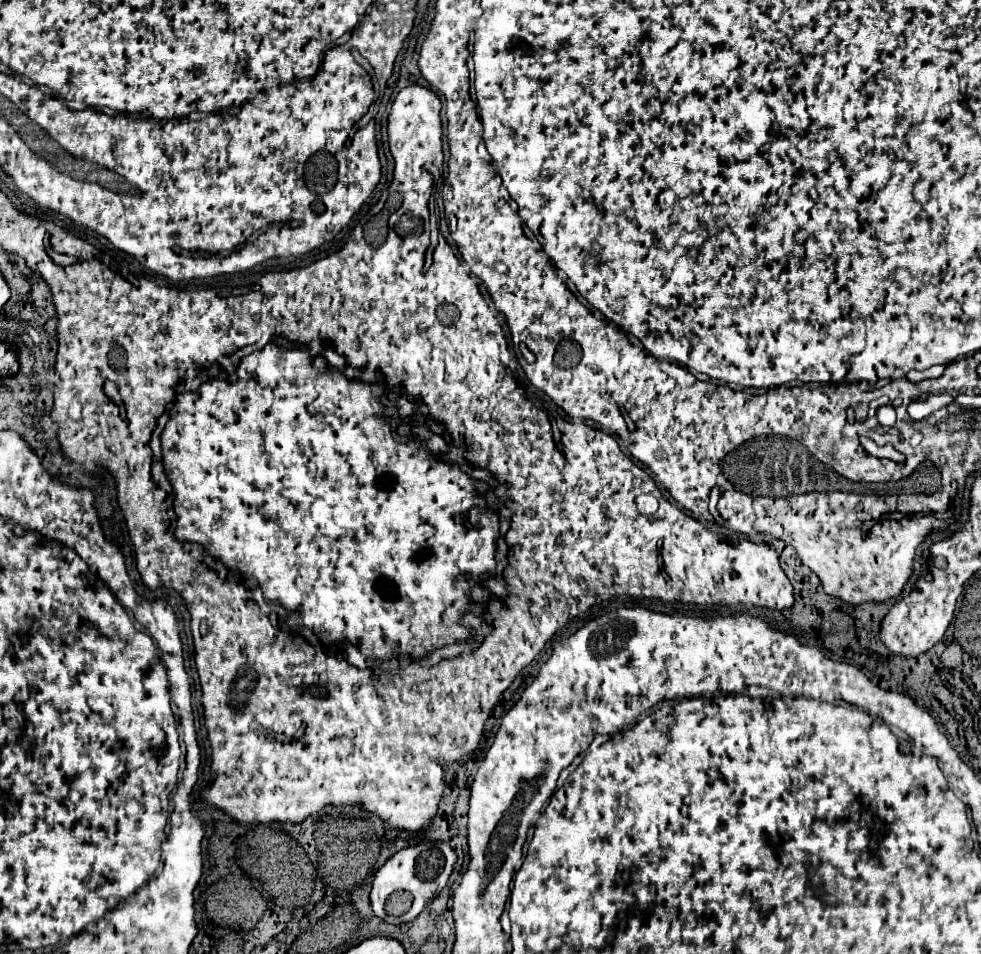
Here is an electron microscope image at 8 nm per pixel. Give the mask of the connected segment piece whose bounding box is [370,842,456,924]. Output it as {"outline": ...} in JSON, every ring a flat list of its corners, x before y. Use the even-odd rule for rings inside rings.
{"outline":[[420,842,416,846,408,846,400,852,396,852,392,858,386,860,386,864,374,876,372,892,370,892,370,902,372,902,374,914,392,924,402,924,402,922,414,920,432,902,432,898,446,886,446,882,454,870,454,864,456,864,456,852,448,842],[394,890,408,890,414,896,414,904,412,904,410,912,406,912,404,916,398,916,398,918,388,916,384,912,384,902]]}

